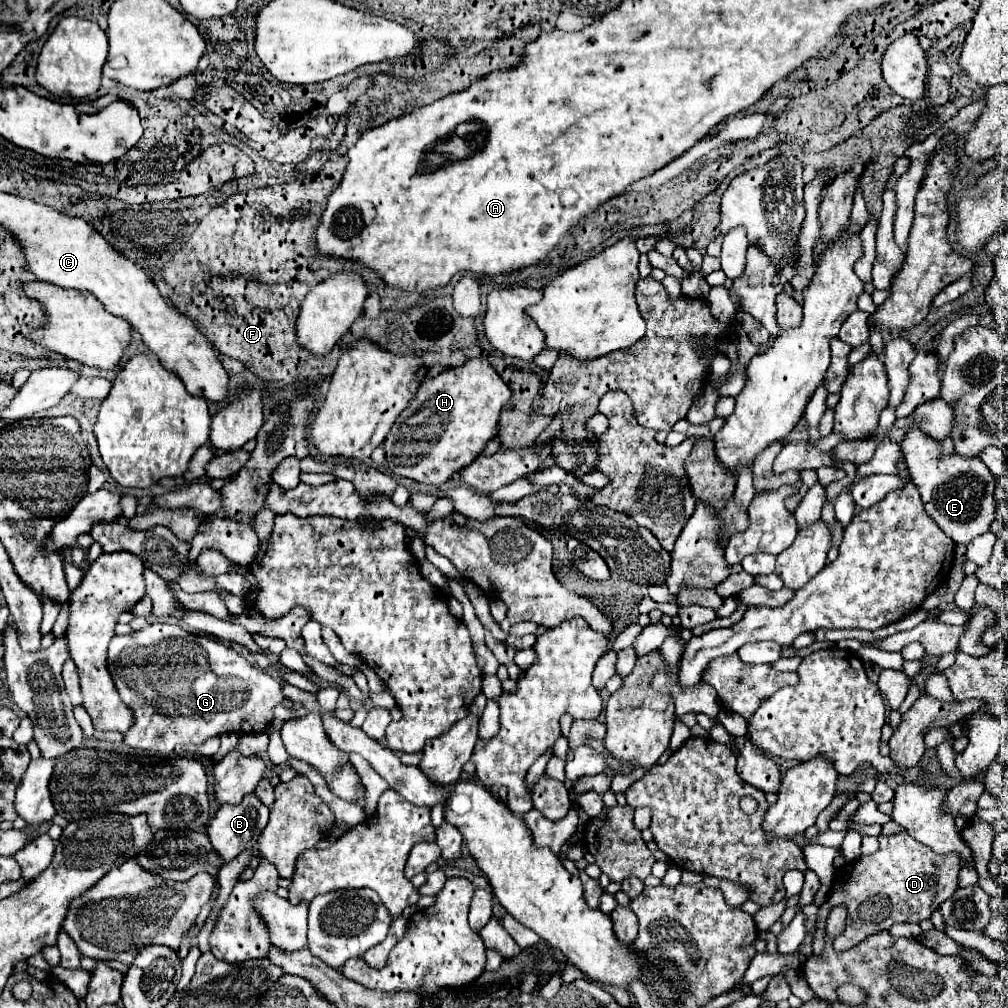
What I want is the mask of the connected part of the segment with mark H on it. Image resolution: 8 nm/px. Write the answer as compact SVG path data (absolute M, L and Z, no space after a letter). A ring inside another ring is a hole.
M470 358L458 368L422 380L416 398L400 412L384 440L386 464L394 476L412 478L422 484L444 484L456 470L462 470L482 452L494 436L500 410L510 400L512 390L486 358Z

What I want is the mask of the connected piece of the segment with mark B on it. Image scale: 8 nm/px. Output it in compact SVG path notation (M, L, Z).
M254 792L246 794L240 804L222 804L220 806L220 810L216 812L216 816L212 818L208 826L208 836L210 836L214 850L224 858L224 862L230 862L240 852L256 846L258 836L262 834L264 826L268 824L268 814L270 814L268 806L262 804Z

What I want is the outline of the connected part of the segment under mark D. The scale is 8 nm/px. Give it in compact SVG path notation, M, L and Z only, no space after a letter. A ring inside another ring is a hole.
M904 832L894 834L894 836L878 836L878 840L880 840L878 852L874 852L870 856L862 856L856 862L844 864L836 872L830 898L820 908L818 928L824 928L830 906L848 906L848 924L846 924L844 932L840 932L834 938L834 948L838 952L852 948L854 942L860 942L870 934L888 930L896 922L922 922L924 918L930 918L930 914L940 906L940 902L944 902L944 898L950 898L954 894L954 890L958 888L960 856L956 856L956 852L954 854L936 854L932 848L916 842L912 836L908 836Z

